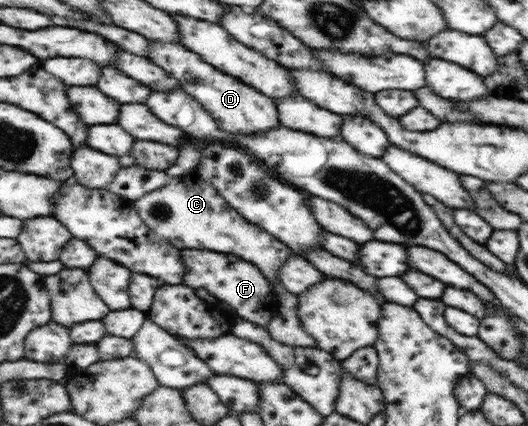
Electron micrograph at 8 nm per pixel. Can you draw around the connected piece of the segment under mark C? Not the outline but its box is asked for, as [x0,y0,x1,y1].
[134,169,293,285]

